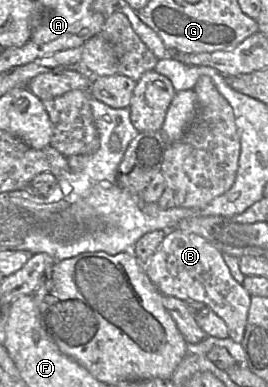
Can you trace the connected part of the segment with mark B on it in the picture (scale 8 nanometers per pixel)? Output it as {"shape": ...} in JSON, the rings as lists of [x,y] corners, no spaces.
{"shape":[[[171,229],[147,264],[145,271],[162,295],[182,301],[204,303],[227,325],[229,337],[241,343],[244,338],[251,295],[231,275],[222,253],[207,240],[192,233]]]}

